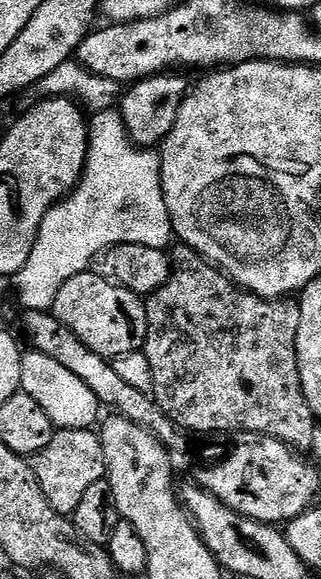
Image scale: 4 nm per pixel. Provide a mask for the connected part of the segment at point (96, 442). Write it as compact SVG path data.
M92 429L57 430L50 445L31 456L30 462L46 501L50 501L52 508L65 517L71 517L75 513L82 496L90 490L90 485L94 485L94 481L105 478L106 475L102 441L99 434Z

